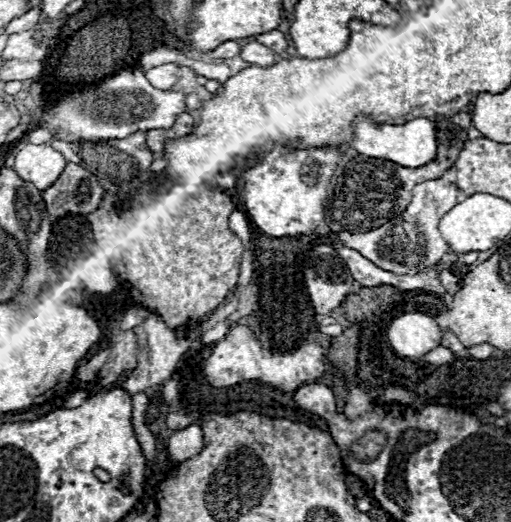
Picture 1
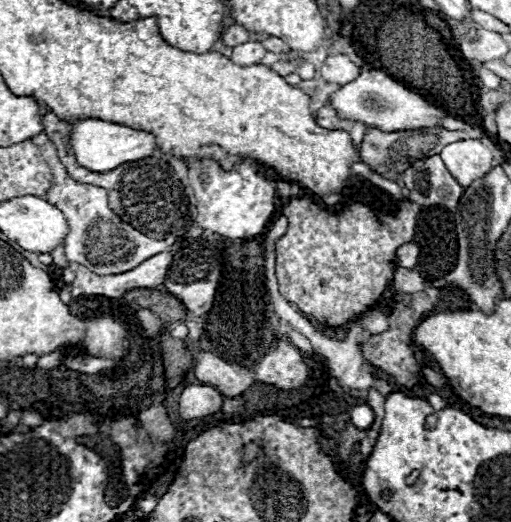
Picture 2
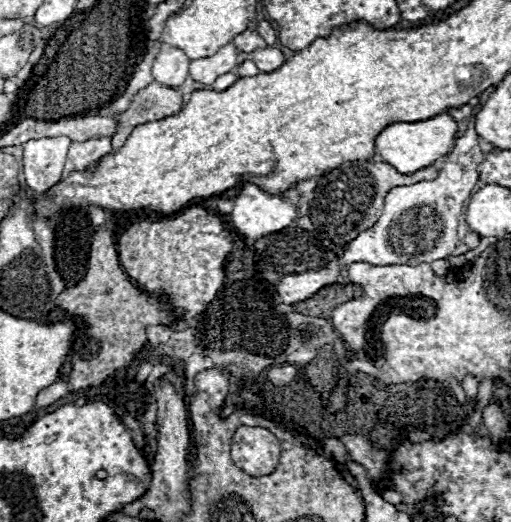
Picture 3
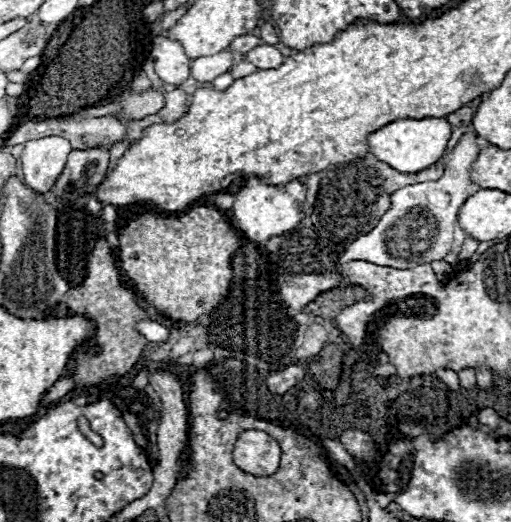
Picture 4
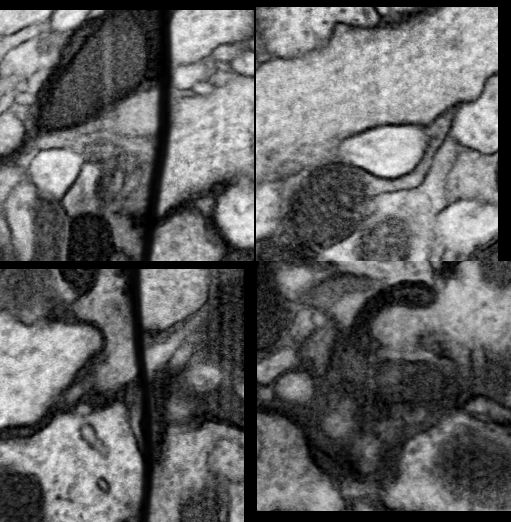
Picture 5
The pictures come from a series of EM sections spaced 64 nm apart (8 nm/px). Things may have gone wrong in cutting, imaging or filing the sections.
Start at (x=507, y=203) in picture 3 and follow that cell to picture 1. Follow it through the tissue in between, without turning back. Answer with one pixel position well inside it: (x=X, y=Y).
(x=478, y=225)

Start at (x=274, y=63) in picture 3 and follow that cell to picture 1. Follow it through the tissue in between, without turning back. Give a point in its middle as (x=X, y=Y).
(x=254, y=54)

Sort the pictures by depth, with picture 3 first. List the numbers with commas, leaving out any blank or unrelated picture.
3, 4, 5, 2, 1

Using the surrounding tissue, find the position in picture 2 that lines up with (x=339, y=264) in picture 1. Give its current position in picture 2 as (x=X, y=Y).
(x=176, y=268)

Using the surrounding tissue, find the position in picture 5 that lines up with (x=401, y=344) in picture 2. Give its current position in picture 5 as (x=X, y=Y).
(x=115, y=352)

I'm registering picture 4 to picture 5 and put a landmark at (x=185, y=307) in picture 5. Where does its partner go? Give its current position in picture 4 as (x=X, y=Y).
(x=210, y=300)

